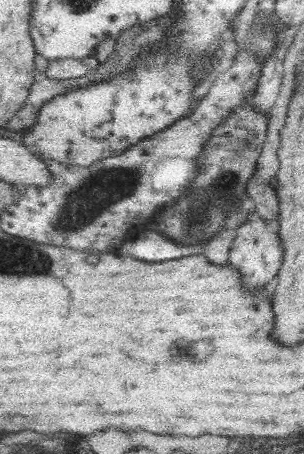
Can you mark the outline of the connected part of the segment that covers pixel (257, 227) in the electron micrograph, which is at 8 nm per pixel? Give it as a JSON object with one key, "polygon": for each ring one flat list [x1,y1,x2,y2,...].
{"polygon":[[253,217,238,228,229,262,241,272,244,286,256,288,256,286,266,286,268,282,272,282,272,278,282,268,282,260,284,260,284,248,282,248,277,225,270,224,259,217]]}

